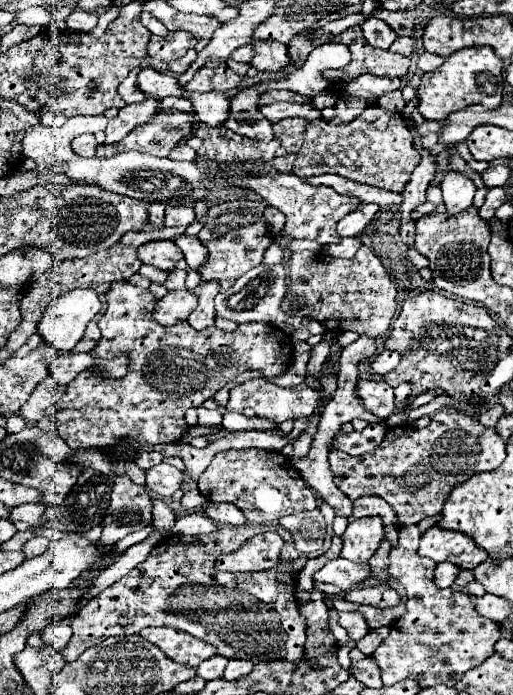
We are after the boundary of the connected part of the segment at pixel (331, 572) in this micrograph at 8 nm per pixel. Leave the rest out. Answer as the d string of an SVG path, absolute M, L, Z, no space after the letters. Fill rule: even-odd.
M336 558L336 560L326 562L317 581L334 584L334 586L342 588L344 592L348 592L354 584L366 580L368 576L370 576L368 564L350 564L350 560Z

